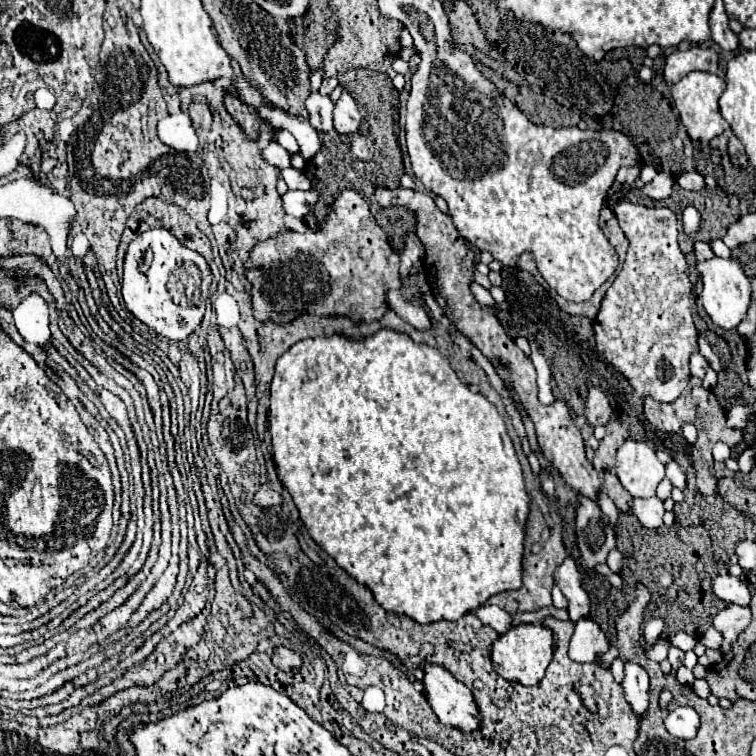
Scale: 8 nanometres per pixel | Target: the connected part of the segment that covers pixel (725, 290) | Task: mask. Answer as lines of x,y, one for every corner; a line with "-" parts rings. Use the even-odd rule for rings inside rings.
704,259
696,261
696,271
704,283
702,289
702,307
710,315
710,319
722,329
734,329
744,319
748,303
750,303
750,279
744,275
742,267
734,259

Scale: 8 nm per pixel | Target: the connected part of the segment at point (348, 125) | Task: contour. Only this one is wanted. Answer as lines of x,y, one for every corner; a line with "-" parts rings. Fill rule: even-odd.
342,91
340,99
336,101
334,107
334,129
340,135
352,135
358,131
362,121
362,115
358,111
356,101
352,99
352,95
348,91

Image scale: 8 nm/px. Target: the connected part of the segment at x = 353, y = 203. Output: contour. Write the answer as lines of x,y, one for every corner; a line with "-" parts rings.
342,191
332,203
332,211
322,229
308,229
306,233
280,233
272,241
256,245
250,253
246,277
252,281
252,307
256,319
274,317
286,321
298,313
342,313
352,317
362,317
366,321
380,319
386,309
384,293
388,289
400,289
400,257
388,245
386,233
376,225
370,215
368,203
356,191

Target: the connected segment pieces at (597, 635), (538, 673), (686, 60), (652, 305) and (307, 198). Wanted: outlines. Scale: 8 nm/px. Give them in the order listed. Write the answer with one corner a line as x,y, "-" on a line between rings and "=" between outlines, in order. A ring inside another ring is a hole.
592,619
576,623
574,637
570,641
570,659
576,663
596,663
600,655
610,649
606,633
=
518,625
512,631
500,635
492,645
492,663
498,675
506,681
522,685
538,685
554,657
554,633
544,625
=
694,45
686,51
676,51
666,57
664,65
664,79
666,83
678,83
692,71
706,71
718,73
718,55
710,47
=
622,201
614,207
614,215
630,241
626,261
616,275
614,283
606,291
602,307
594,319
596,345
604,353
606,361
618,369
642,397
654,397
656,401
676,401
688,385
690,367
688,357
698,351
696,327
690,313
690,279
684,253
678,247
678,221
666,207
644,207
630,201
=
310,189
310,191
288,191
282,197
284,211
290,217
298,217
298,219
304,219
314,209
318,199
320,199
320,191
316,191
316,189

